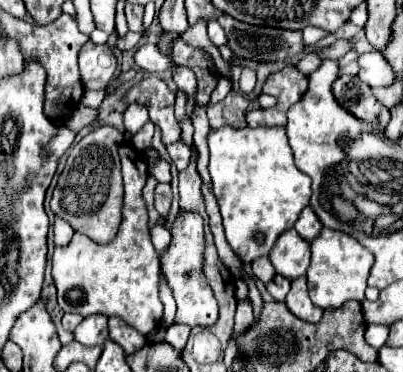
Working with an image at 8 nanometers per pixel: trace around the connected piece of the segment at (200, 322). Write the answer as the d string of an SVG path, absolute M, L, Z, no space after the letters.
M179 210L177 220L173 222L173 238L169 248L161 254L161 270L173 292L177 302L177 318L175 322L187 324L191 328L213 326L217 322L217 300L213 296L211 286L203 274L203 254L205 254L205 234L203 234L203 218L197 212Z

